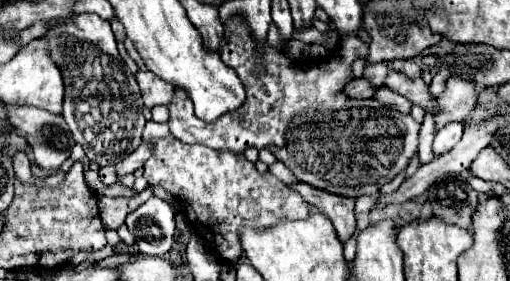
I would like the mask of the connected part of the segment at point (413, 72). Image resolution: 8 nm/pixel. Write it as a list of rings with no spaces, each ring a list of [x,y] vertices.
[[[397,60],[397,62],[391,62],[391,68],[403,72],[409,78],[417,78],[421,74],[421,68],[415,60]]]

